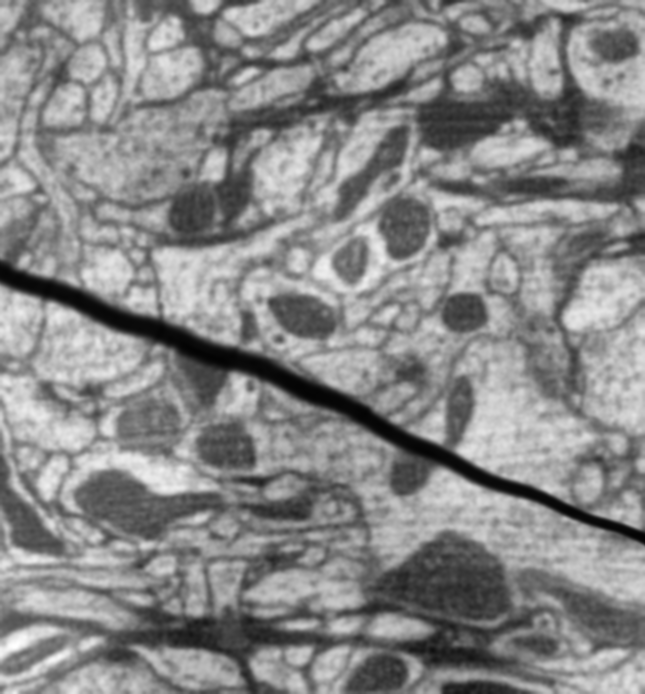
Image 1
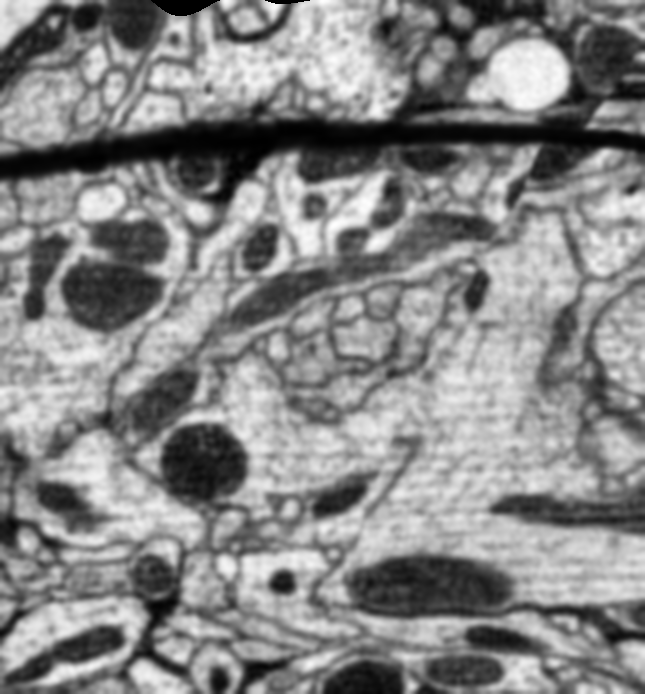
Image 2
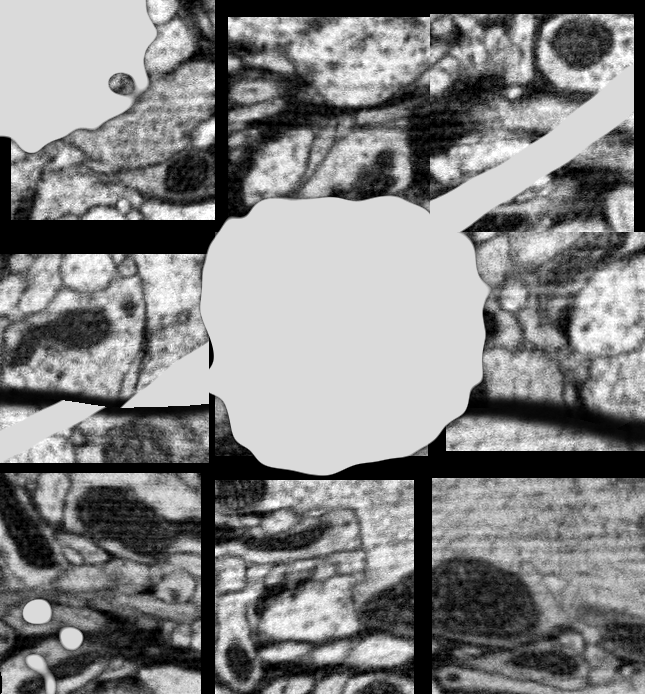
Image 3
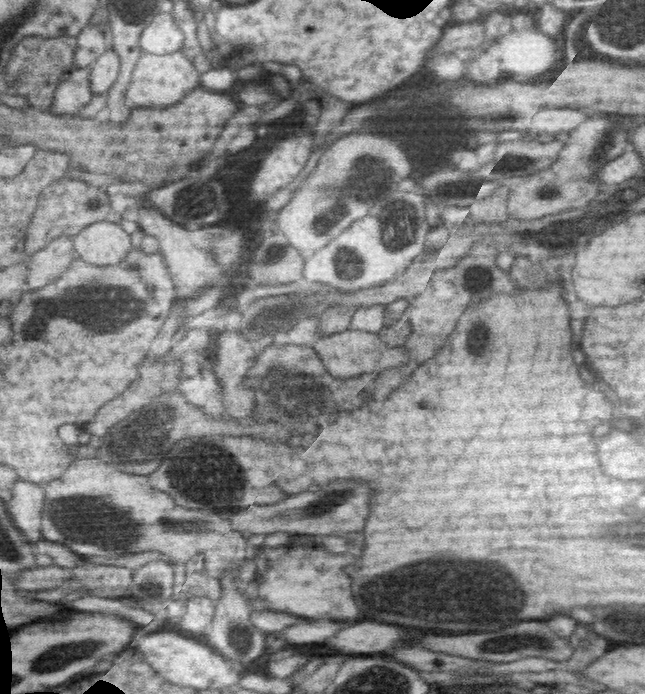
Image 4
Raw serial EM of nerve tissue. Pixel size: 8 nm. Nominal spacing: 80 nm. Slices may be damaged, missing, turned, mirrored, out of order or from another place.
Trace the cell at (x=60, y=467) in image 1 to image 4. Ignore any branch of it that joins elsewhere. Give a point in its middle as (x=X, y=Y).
(x=25, y=507)

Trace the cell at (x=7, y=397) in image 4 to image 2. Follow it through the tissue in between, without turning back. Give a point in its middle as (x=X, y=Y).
(x=70, y=313)

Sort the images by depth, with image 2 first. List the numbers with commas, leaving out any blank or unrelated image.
2, 4, 3, 1

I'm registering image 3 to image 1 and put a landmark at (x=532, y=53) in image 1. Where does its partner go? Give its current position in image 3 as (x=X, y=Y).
(x=502, y=59)

